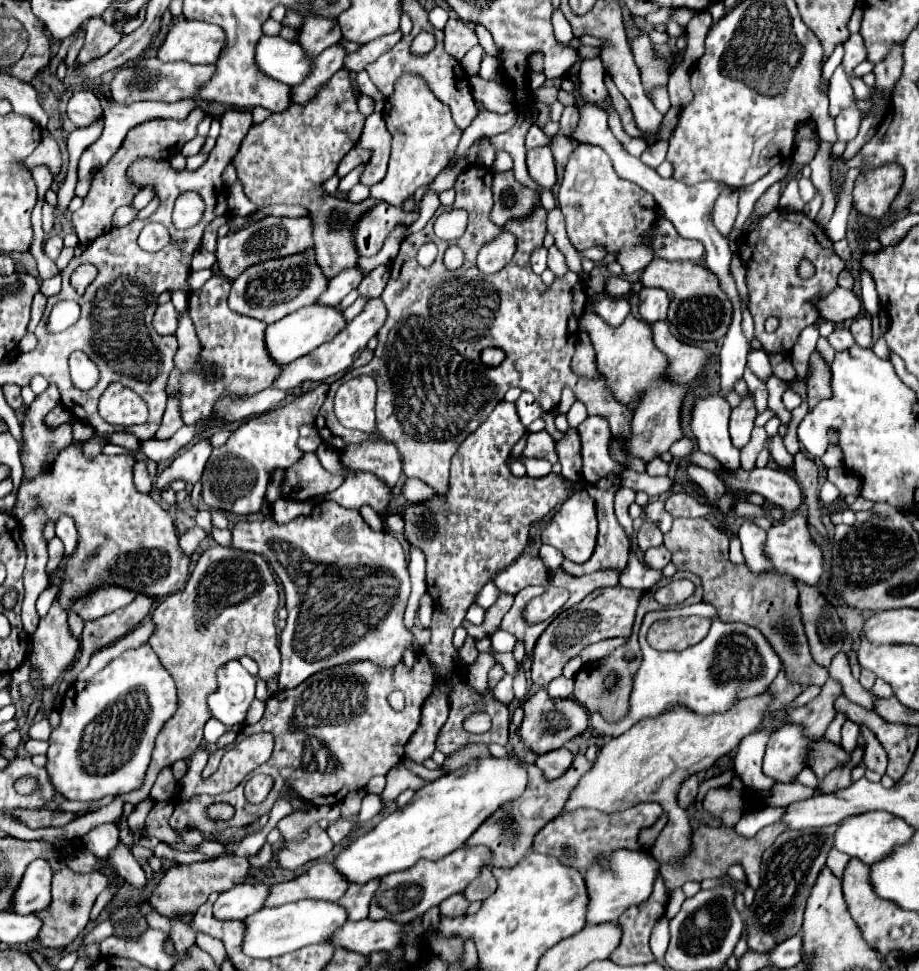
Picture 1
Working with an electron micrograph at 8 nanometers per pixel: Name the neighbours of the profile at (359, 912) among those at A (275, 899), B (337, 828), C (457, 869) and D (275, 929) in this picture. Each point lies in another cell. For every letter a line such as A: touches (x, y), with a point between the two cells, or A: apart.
A: touches (343, 893)
B: apart
C: touches (371, 898)
D: touches (343, 910)

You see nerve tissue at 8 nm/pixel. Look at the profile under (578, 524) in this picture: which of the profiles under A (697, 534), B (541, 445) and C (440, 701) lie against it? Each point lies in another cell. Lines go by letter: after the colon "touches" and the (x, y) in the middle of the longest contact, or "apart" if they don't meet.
A: apart
B: apart
C: touches (560, 504)

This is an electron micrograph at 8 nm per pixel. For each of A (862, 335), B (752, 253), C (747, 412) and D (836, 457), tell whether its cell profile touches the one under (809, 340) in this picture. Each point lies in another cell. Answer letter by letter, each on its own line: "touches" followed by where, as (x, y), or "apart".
A: apart
B: touches (799, 335)
C: apart
D: apart

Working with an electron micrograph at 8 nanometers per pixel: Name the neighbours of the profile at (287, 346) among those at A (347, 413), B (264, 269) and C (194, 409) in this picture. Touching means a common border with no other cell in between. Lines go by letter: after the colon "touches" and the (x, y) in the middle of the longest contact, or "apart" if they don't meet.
A: apart
B: touches (291, 313)
C: touches (266, 349)

